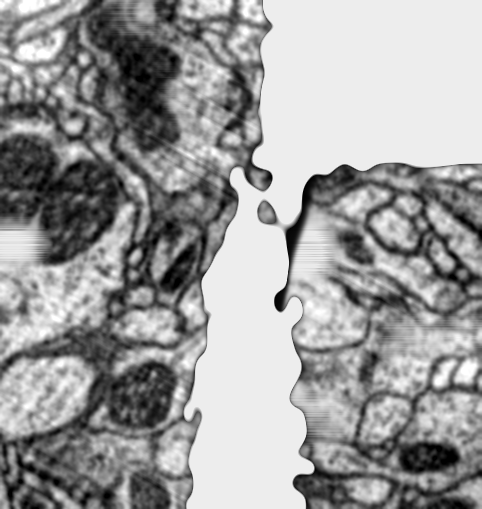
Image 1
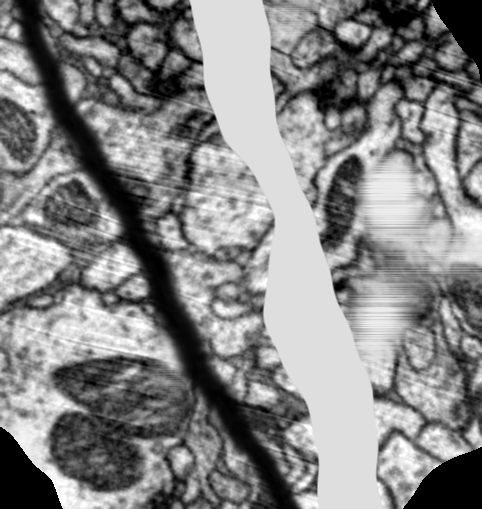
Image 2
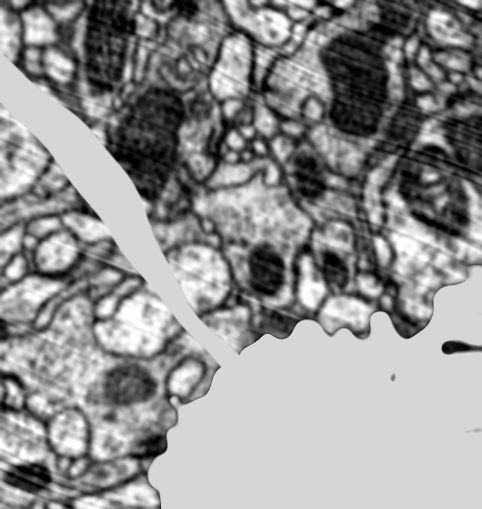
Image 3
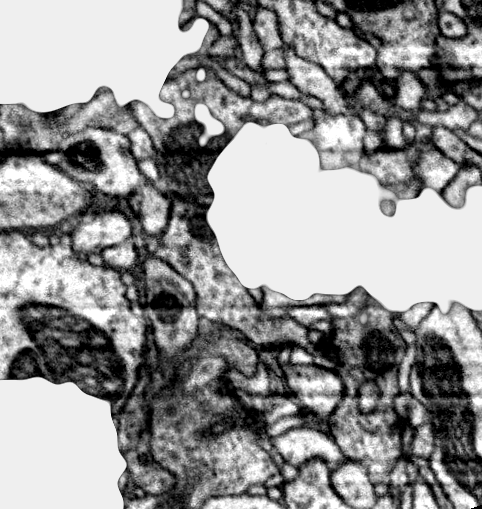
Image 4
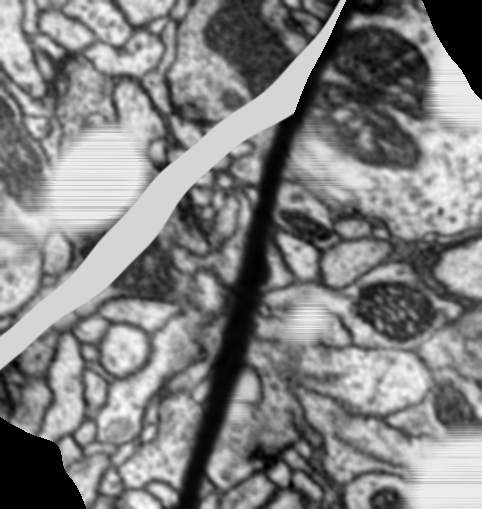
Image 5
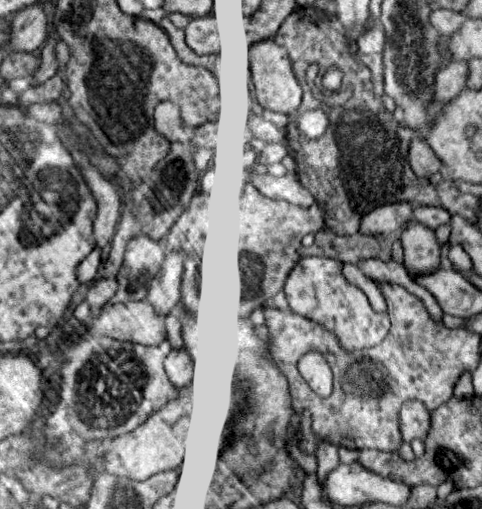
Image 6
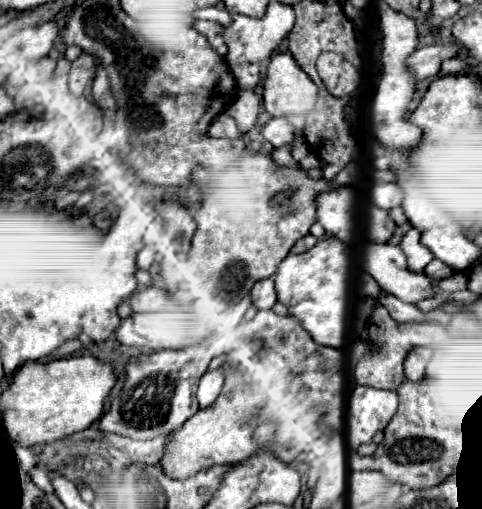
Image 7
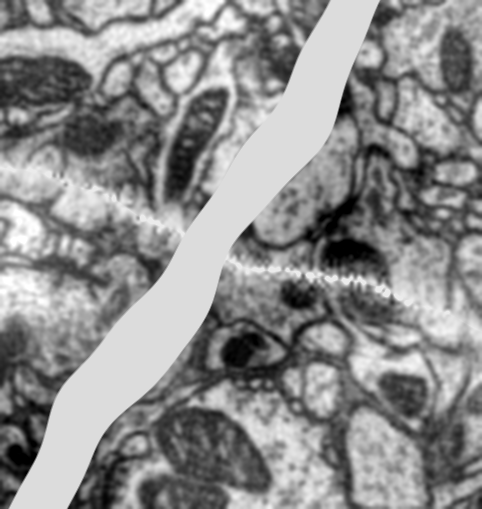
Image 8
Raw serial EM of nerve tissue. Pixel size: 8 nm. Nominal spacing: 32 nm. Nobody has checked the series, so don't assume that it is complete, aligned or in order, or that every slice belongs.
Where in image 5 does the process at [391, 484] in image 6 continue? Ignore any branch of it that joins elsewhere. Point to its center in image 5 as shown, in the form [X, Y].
[288, 504]

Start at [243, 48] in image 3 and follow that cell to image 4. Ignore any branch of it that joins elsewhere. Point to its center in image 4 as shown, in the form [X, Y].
[318, 387]

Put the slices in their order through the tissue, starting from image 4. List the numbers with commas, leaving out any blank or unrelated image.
4, 8, 2, 7, 1, 5, 3, 6

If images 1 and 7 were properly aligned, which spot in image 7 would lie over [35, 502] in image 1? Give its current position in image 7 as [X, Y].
[48, 508]

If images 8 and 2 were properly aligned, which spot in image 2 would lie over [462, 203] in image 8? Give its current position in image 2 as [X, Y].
[117, 61]

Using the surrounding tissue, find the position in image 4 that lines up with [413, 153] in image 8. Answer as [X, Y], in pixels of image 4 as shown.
[299, 65]

